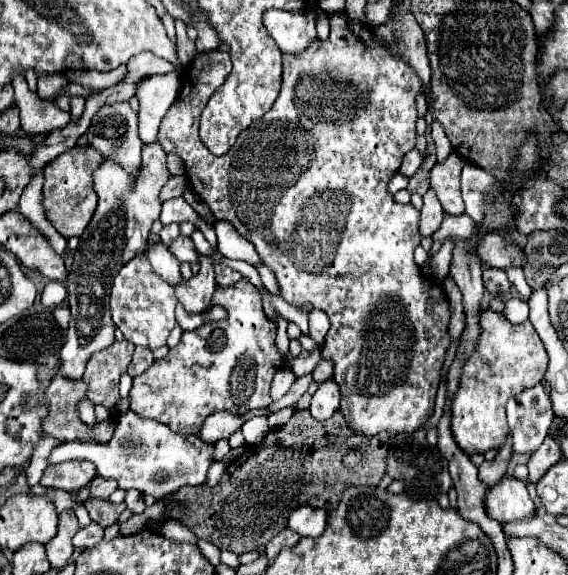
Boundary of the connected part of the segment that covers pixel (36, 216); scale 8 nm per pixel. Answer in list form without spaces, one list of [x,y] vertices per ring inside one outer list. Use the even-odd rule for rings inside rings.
[[[40,168],[30,184],[24,188],[24,194],[20,196],[20,212],[22,216],[32,222],[36,226],[36,230],[40,230],[40,234],[44,234],[52,246],[54,252],[62,254],[64,248],[66,248],[66,238],[58,234],[58,230],[52,226],[52,222],[48,222],[48,218],[44,216],[44,206],[42,206],[42,174],[44,174],[44,168]]]

